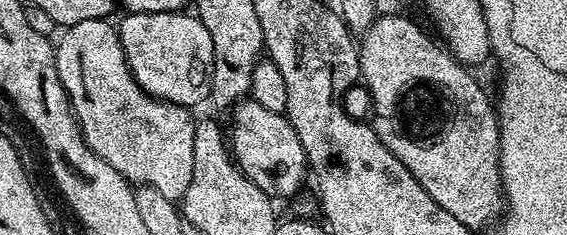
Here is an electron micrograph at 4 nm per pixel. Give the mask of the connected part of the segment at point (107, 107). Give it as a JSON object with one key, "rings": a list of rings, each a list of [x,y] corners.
{"rings":[[[97,18],[96,20],[80,20],[80,24],[65,27],[61,31],[62,39],[57,39],[54,55],[56,56],[56,68],[60,80],[66,89],[66,95],[70,97],[70,107],[74,110],[74,116],[78,120],[78,126],[82,130],[82,139],[88,144],[88,148],[92,148],[92,152],[96,152],[96,156],[100,156],[104,160],[108,160],[108,164],[112,164],[112,168],[116,168],[116,172],[120,172],[123,178],[131,184],[141,184],[143,186],[151,186],[160,192],[161,195],[175,200],[181,200],[184,192],[188,192],[188,184],[192,180],[192,136],[194,135],[195,115],[187,107],[177,106],[171,102],[162,102],[158,98],[153,98],[151,94],[146,94],[140,88],[140,84],[136,84],[136,80],[130,75],[130,69],[126,63],[124,56],[124,48],[118,39],[117,29],[105,18]]]}

